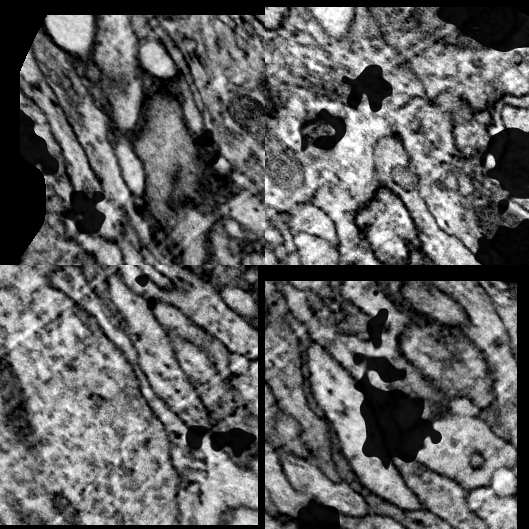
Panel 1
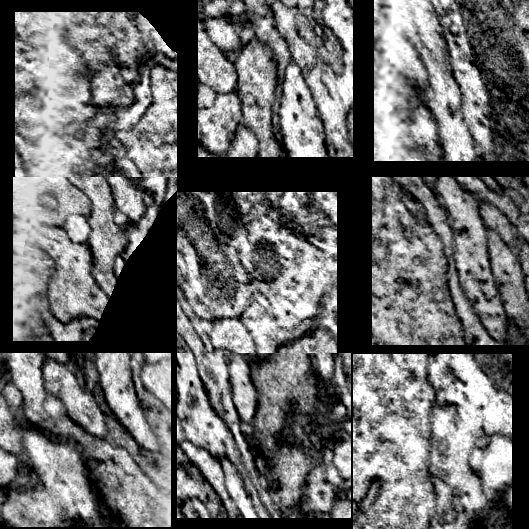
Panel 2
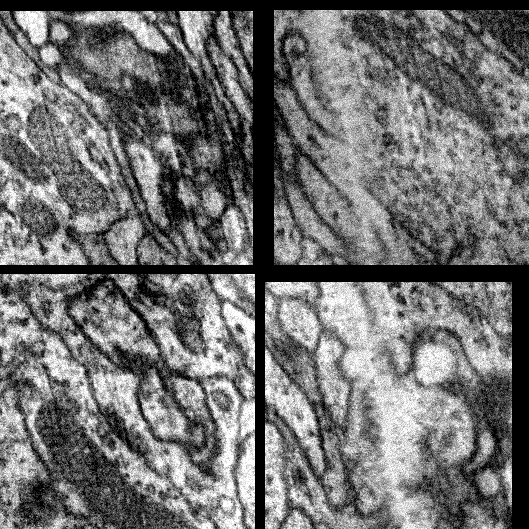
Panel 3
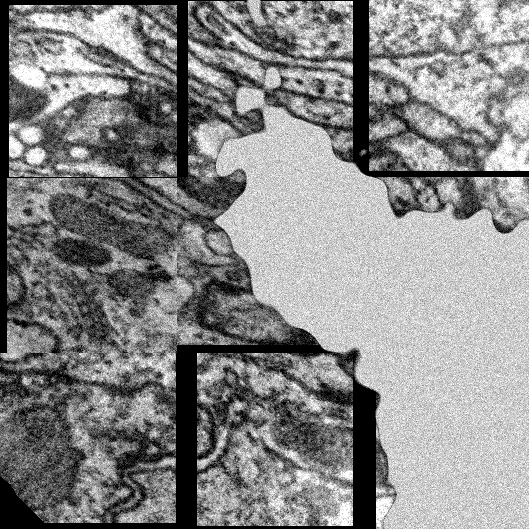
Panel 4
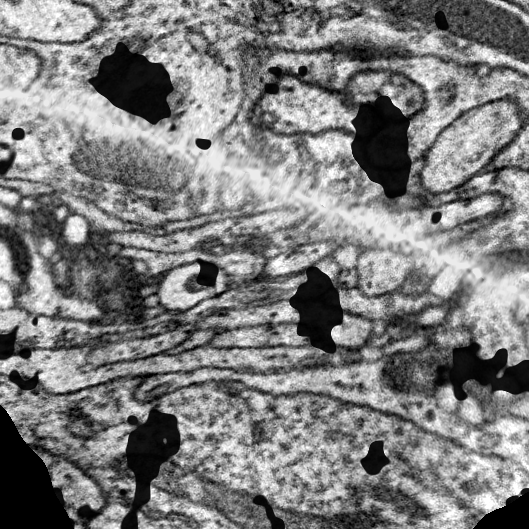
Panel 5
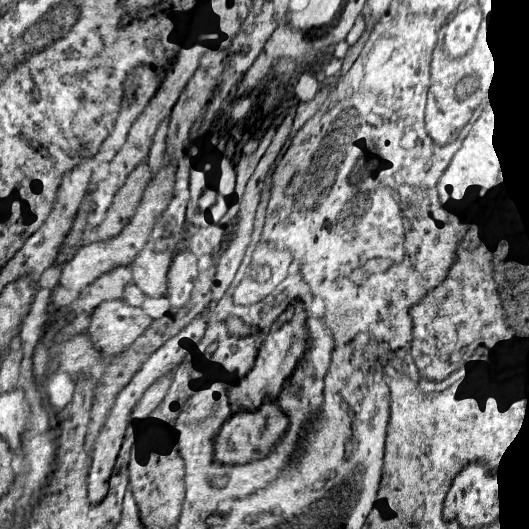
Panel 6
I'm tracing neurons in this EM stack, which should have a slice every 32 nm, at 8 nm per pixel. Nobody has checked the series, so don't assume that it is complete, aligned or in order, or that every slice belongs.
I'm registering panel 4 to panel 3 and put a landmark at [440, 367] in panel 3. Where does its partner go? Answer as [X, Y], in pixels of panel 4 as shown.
[527, 114]

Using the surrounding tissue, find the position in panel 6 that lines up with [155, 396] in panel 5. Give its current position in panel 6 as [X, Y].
[127, 82]

